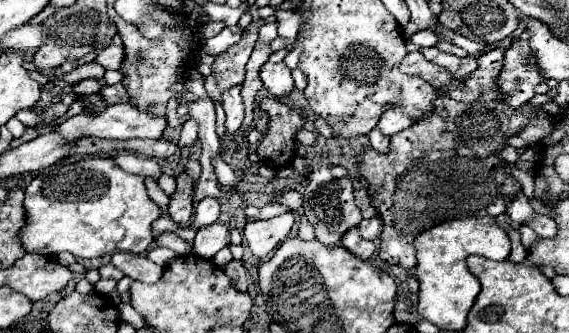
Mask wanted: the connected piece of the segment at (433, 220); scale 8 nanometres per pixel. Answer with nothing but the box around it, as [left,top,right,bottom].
[358,48,540,268]

